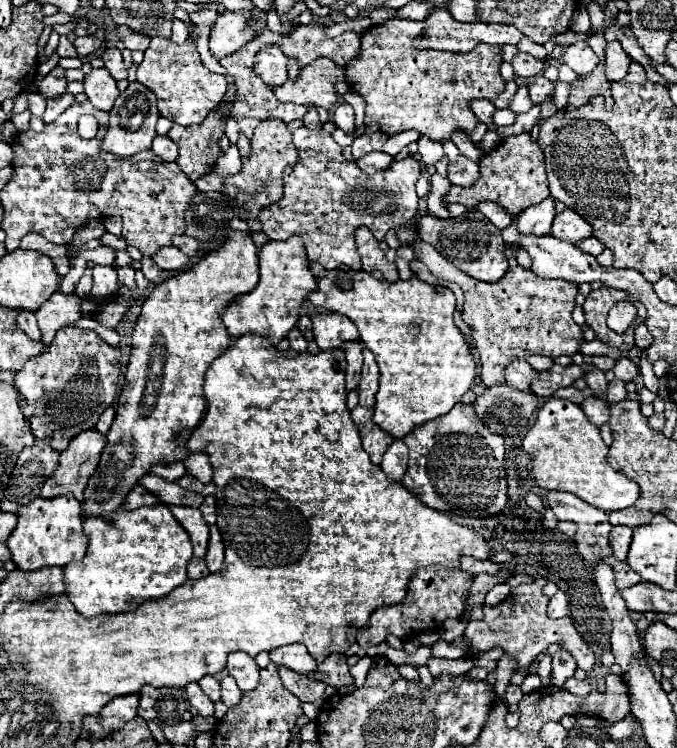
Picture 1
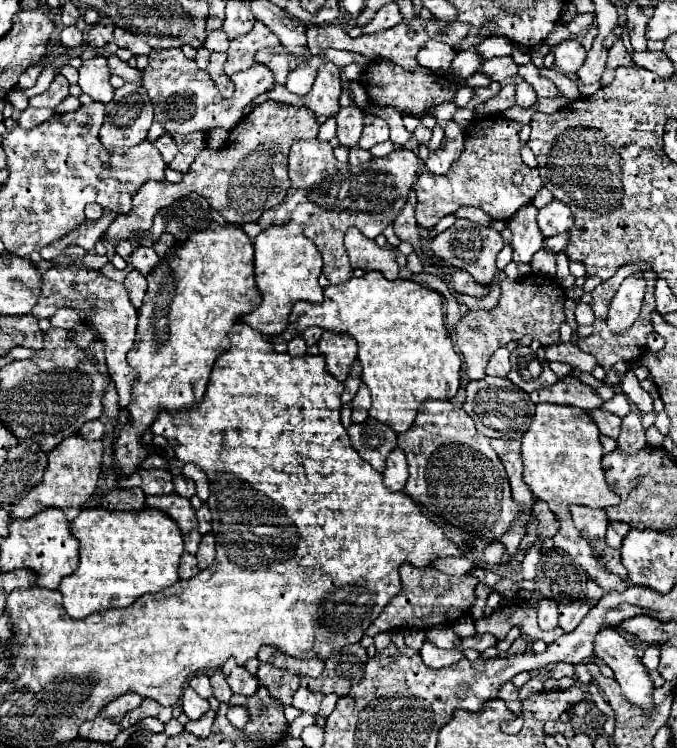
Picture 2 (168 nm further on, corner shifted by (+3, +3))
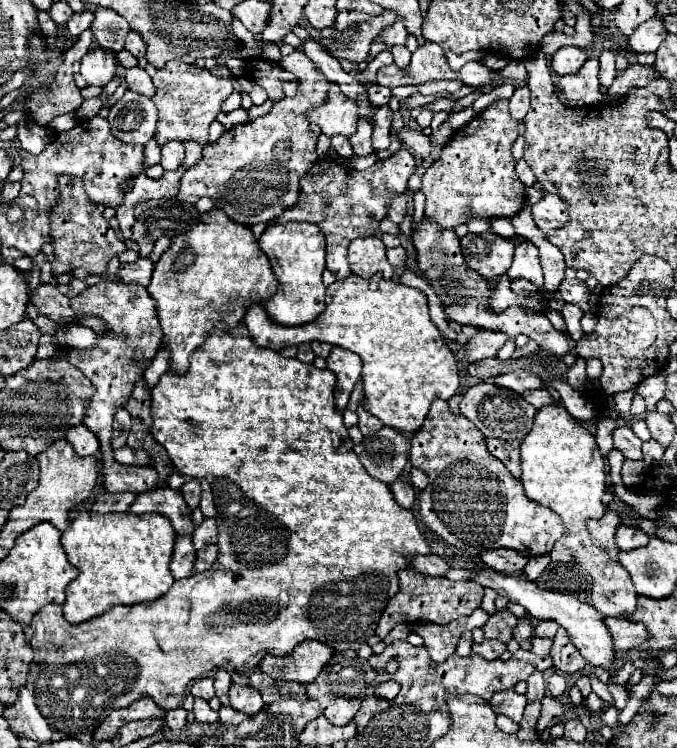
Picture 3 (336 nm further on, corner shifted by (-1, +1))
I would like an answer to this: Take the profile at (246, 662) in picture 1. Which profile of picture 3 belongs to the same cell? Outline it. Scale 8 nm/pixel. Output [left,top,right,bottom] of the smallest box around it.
[230,684,264,716]

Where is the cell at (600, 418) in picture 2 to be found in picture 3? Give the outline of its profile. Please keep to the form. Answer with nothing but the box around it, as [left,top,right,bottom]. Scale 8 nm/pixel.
[614,428,642,460]

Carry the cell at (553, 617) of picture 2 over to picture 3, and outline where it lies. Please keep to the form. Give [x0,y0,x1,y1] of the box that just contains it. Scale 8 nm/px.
[534,622,558,638]

